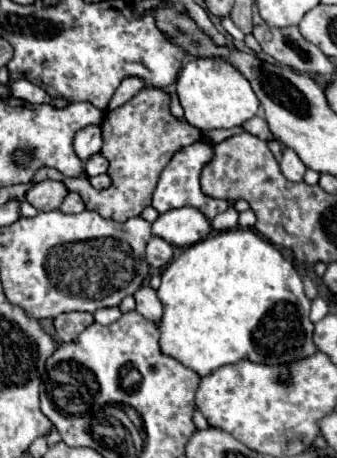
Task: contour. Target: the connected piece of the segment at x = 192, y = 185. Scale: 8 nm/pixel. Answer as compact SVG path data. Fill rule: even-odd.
M195 142L187 148L181 148L173 158L171 162L163 168L161 172L161 178L159 178L159 184L153 192L153 208L163 214L167 210L173 210L173 208L181 208L181 206L197 206L209 220L213 220L217 214L225 212L227 210L227 200L219 200L219 198L211 198L211 196L205 196L201 186L199 186L199 174L201 174L201 168L205 166L205 162L209 162L211 158L211 148L203 142Z

